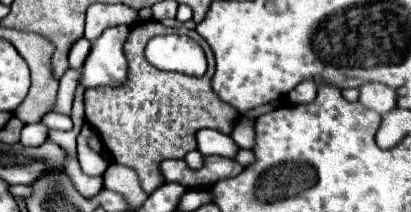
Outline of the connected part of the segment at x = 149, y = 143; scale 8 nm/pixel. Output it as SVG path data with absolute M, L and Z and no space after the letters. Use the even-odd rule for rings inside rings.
M149 20L145 24L139 24L131 30L129 40L125 42L125 54L129 60L129 80L121 86L121 88L109 88L109 86L101 86L101 88L91 88L89 92L85 92L85 116L87 120L93 124L93 128L101 134L107 150L111 152L111 156L115 158L115 162L133 168L139 174L141 186L147 194L151 194L155 188L159 188L165 180L161 180L159 176L159 162L165 158L185 158L187 152L197 150L197 140L195 140L195 132L203 130L203 128L215 128L219 132L231 134L235 120L237 120L237 112L233 106L229 106L227 102L219 100L219 96L213 92L211 88L211 78L215 74L215 58L213 52L209 48L209 44L195 32L189 28L165 28L163 24ZM161 34L185 34L189 38L193 38L203 52L207 54L207 72L197 78L197 76L187 76L181 72L165 72L155 68L153 64L147 62L145 58L145 46L153 36L161 36Z

